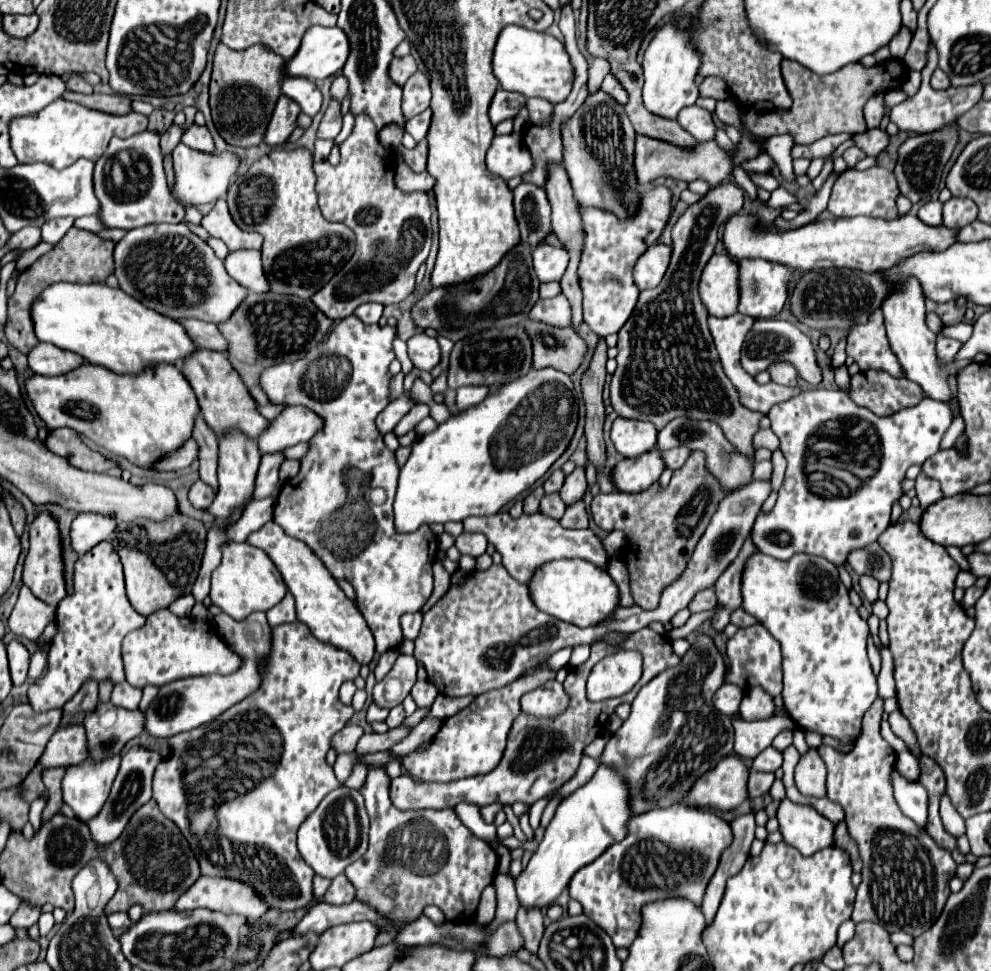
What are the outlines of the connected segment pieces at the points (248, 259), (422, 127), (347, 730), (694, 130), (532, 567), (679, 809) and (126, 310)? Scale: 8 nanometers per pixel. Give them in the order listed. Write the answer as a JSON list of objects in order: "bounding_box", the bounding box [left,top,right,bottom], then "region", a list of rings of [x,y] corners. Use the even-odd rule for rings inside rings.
[{"bounding_box":[226,250,268,292],"region":[[[236,250],[228,252],[226,256],[226,270],[228,274],[250,292],[268,292],[268,282],[262,272],[260,250]]]},{"bounding_box":[406,110,432,142],"region":[[[424,110],[422,114],[418,114],[418,116],[414,116],[414,118],[410,118],[410,120],[406,122],[406,132],[408,132],[416,142],[420,142],[420,140],[426,136],[428,126],[430,126],[430,116],[432,116],[432,110]]]},{"bounding_box":[332,724,364,754],"region":[[[348,724],[332,738],[332,746],[336,748],[338,754],[340,752],[352,752],[362,734],[364,731],[360,726]]]},{"bounding_box":[678,106,714,142],"region":[[[688,106],[684,110],[680,110],[678,114],[678,122],[682,124],[684,130],[688,130],[698,142],[704,140],[712,140],[714,138],[714,122],[712,122],[712,114],[700,106]]]},{"bounding_box":[464,512,608,584],"region":[[[498,512],[496,516],[488,518],[468,518],[464,520],[464,530],[468,532],[482,532],[488,542],[496,546],[496,550],[502,554],[502,564],[508,568],[508,572],[520,582],[530,584],[536,570],[552,560],[564,560],[564,558],[582,558],[586,562],[592,562],[598,568],[608,566],[608,552],[604,548],[602,538],[594,534],[594,530],[566,530],[560,526],[558,520],[552,520],[550,516],[536,512],[536,514],[522,514],[520,518],[512,518],[508,512]]]},{"bounding_box":[568,804,730,948],"region":[[[684,804],[652,810],[632,816],[628,822],[628,836],[608,846],[588,868],[580,868],[580,872],[572,876],[568,890],[570,896],[582,904],[584,914],[608,932],[614,946],[630,948],[640,926],[640,908],[646,902],[668,896],[688,896],[688,900],[700,906],[720,852],[730,842],[730,824],[714,812],[702,812]]]},{"bounding_box":[32,284,198,374],"region":[[[52,284],[36,300],[32,320],[40,342],[72,350],[86,362],[110,368],[116,374],[140,374],[160,362],[182,364],[198,348],[180,322],[144,308],[144,304],[108,284]]]}]

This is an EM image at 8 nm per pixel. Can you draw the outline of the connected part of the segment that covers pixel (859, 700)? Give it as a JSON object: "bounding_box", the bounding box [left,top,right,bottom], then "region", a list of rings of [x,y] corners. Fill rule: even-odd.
{"bounding_box":[742,552,878,744],"region":[[[758,552],[746,562],[742,574],[742,596],[742,608],[748,614],[756,616],[758,622],[764,624],[770,630],[770,634],[782,644],[782,698],[784,708],[792,716],[796,726],[800,726],[802,730],[832,736],[842,744],[854,744],[856,736],[860,734],[864,712],[878,698],[878,684],[866,654],[866,644],[870,636],[868,624],[850,604],[848,588],[840,582],[836,566],[820,556],[796,554],[790,560],[776,560]]]}

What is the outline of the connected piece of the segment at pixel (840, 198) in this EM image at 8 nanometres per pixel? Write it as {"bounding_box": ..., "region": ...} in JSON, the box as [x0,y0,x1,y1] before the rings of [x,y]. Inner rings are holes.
{"bounding_box":[828,168,898,220],"region":[[[868,168],[864,172],[858,170],[846,170],[838,176],[832,196],[828,202],[828,210],[838,218],[850,218],[850,216],[870,216],[870,218],[884,218],[892,220],[898,216],[896,210],[896,196],[898,196],[898,184],[890,170],[886,168]]]}

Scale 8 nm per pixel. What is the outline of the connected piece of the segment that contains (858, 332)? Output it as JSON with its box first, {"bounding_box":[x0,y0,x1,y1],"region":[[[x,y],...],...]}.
{"bounding_box":[846,310,904,378],"region":[[[874,310],[864,324],[854,324],[850,328],[846,354],[854,358],[862,372],[876,368],[886,370],[894,378],[904,378],[904,370],[886,338],[882,310]]]}

